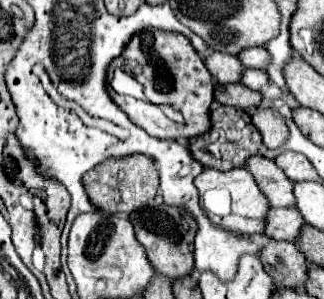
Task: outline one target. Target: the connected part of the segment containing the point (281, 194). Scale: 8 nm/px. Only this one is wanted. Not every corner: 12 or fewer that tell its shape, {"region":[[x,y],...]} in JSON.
{"region":[[249,158],[273,208],[295,208],[293,182],[275,162]]}

